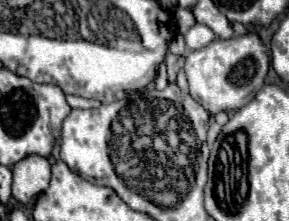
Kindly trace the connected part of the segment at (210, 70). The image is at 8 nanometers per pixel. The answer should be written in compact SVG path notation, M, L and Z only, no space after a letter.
M256 32L232 36L228 40L216 38L206 48L190 52L184 64L190 96L196 102L200 102L210 114L216 114L220 110L232 112L248 104L252 96L264 86L268 68L270 68L268 50Z

